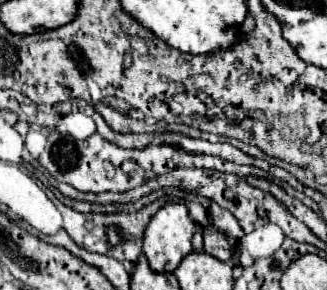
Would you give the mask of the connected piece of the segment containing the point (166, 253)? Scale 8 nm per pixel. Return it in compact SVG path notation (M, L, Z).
M166 204L148 224L144 234L144 256L154 272L166 274L174 272L184 256L192 252L192 236L194 236L194 222L188 216L188 208L184 204Z

